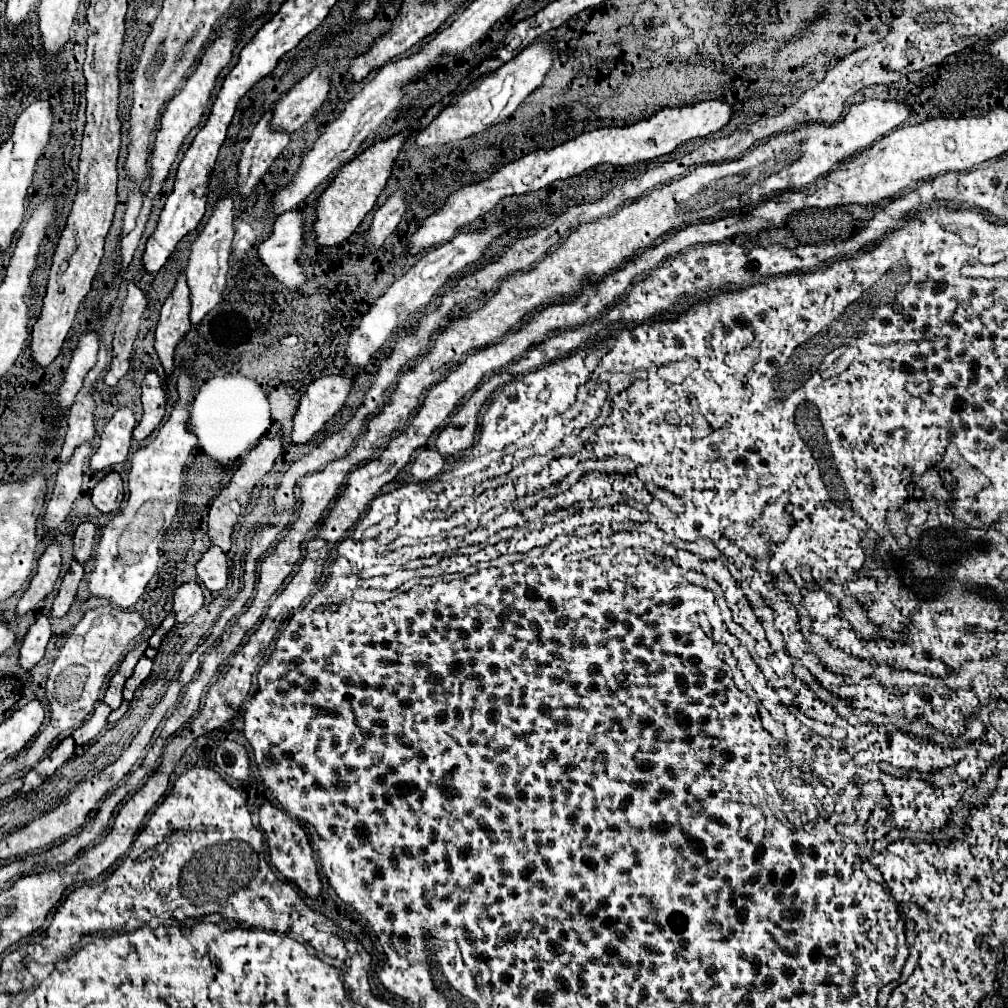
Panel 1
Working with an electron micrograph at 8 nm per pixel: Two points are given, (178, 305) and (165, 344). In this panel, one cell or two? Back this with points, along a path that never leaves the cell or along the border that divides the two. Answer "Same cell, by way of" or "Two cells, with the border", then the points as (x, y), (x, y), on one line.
Same cell, by way of (164, 329)

